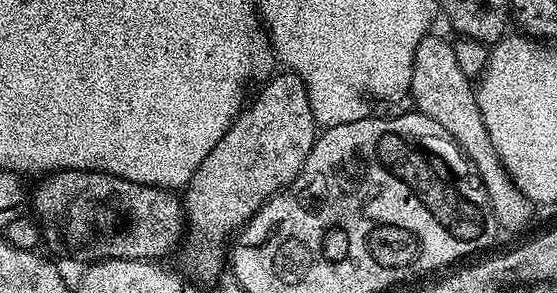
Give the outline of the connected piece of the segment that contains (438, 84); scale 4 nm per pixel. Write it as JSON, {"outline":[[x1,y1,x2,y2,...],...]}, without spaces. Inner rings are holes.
{"outline":[[428,33,420,41,420,45,416,45,409,98,414,98,413,106,422,114,444,125,444,129,454,138,466,158,474,164,488,193,488,201,492,205,492,213,499,228,522,227,530,219,532,204,526,194,512,182,506,172,506,166,490,143,488,129,484,125,484,119,480,117,478,97,472,86,472,79,465,76,460,69,459,62,456,61,454,43,434,34]]}

